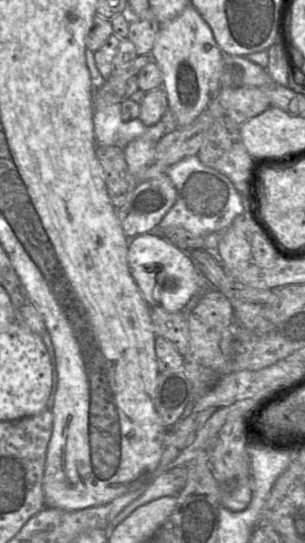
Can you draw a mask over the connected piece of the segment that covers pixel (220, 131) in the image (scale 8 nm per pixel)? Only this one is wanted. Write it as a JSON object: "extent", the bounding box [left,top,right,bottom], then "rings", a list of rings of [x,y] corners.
{"extent":[137,97,252,211],"rings":[[[216,97],[191,124],[178,127],[157,141],[154,161],[144,174],[137,178],[138,182],[166,175],[172,165],[193,155],[197,155],[205,166],[217,170],[230,179],[238,191],[246,211],[248,206],[247,178],[252,157],[241,140],[240,126],[226,114]]]}

